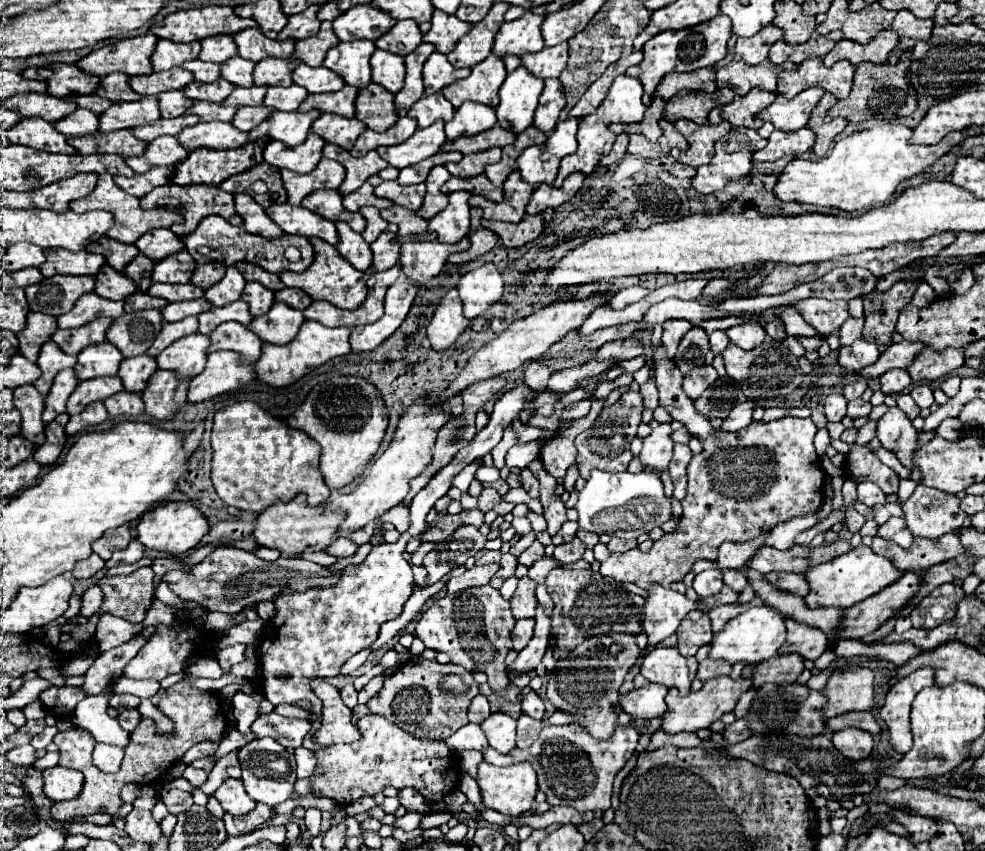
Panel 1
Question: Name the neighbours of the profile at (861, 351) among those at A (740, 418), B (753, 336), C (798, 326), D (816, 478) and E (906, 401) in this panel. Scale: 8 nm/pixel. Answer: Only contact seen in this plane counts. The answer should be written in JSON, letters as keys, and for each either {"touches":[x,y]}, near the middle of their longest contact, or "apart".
{"A":"apart","B":"apart","C":"apart","D":"apart","E":"apart"}

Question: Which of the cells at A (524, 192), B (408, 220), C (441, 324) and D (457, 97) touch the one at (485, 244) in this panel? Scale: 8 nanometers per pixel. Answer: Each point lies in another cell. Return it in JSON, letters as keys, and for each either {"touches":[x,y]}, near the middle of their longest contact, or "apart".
{"A":{"touches":[480,209]},"B":"apart","C":"apart","D":"apart"}

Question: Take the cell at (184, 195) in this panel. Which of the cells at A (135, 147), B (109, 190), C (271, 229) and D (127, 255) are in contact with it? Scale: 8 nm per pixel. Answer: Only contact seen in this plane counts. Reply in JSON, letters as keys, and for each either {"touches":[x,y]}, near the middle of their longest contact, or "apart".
{"A":"apart","B":{"touches":[165,208]},"C":{"touches":[237,211]},"D":"apart"}

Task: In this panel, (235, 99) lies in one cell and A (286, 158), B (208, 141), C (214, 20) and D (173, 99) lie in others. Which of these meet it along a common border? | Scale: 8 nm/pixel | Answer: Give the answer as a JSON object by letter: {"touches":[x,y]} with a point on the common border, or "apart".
{"A":"apart","B":"apart","C":"apart","D":"apart"}

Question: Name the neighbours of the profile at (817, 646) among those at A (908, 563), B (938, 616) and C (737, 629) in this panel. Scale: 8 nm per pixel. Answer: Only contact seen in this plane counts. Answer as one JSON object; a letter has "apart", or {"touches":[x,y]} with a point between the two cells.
{"A":"apart","B":"apart","C":{"touches":[785,637]}}

